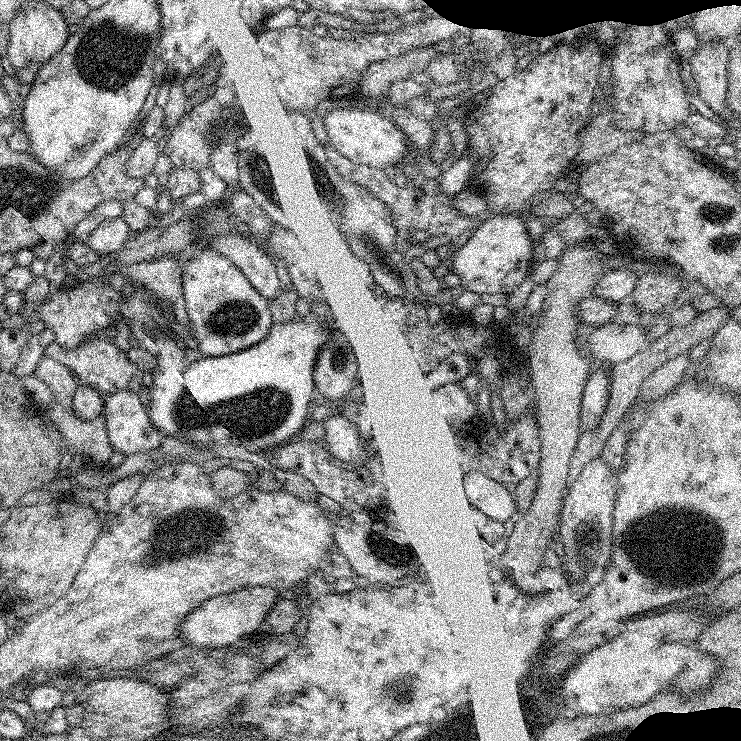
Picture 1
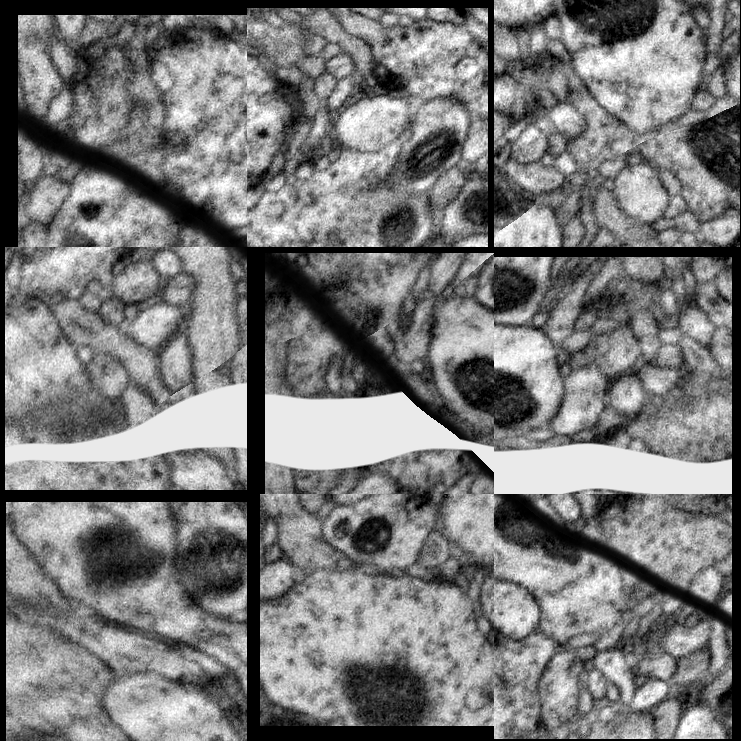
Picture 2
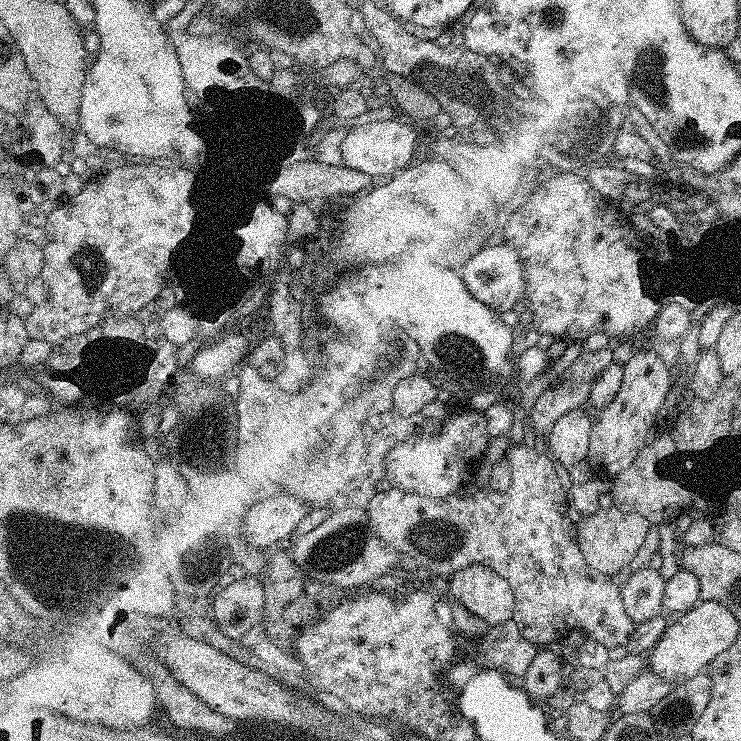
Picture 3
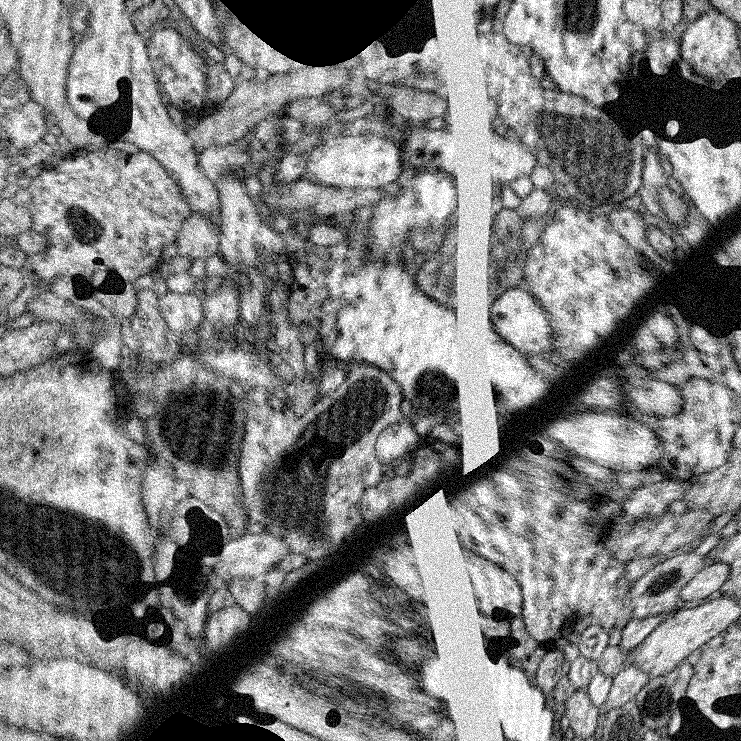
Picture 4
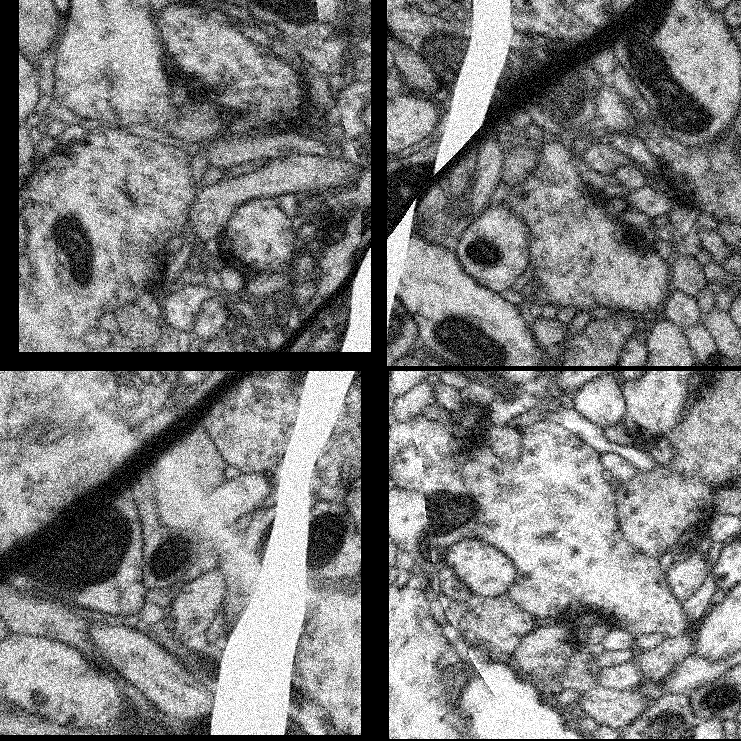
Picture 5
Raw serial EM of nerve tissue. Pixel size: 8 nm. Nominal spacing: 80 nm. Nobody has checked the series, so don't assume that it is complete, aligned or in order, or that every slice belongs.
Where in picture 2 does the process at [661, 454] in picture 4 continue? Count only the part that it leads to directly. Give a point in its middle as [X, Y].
[584, 395]

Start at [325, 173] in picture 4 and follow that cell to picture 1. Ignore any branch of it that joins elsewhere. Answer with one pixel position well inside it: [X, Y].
[365, 138]

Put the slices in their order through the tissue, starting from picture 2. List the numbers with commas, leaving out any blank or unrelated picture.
2, 1, 5, 3, 4

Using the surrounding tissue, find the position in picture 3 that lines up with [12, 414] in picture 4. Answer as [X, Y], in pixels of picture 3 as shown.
[31, 452]

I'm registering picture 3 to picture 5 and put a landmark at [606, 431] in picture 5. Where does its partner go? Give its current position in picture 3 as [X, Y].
[572, 460]

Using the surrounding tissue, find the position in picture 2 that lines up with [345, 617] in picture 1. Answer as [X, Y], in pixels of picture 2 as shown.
[438, 613]

